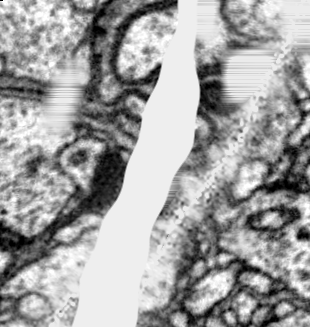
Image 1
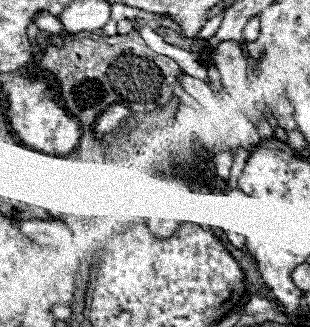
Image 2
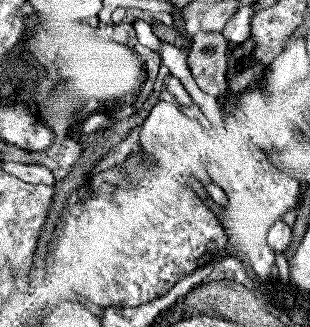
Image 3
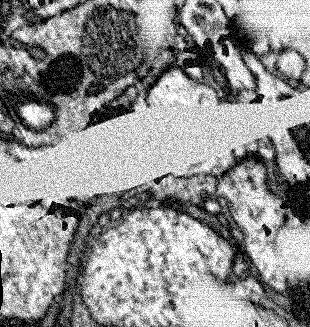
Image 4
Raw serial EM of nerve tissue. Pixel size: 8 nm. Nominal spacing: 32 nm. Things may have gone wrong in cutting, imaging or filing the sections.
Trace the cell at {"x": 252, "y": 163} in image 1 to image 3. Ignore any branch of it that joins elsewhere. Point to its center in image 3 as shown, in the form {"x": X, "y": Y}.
{"x": 174, "y": 86}

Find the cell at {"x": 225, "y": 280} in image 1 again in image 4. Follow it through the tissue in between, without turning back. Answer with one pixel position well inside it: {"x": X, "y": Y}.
{"x": 303, "y": 151}

